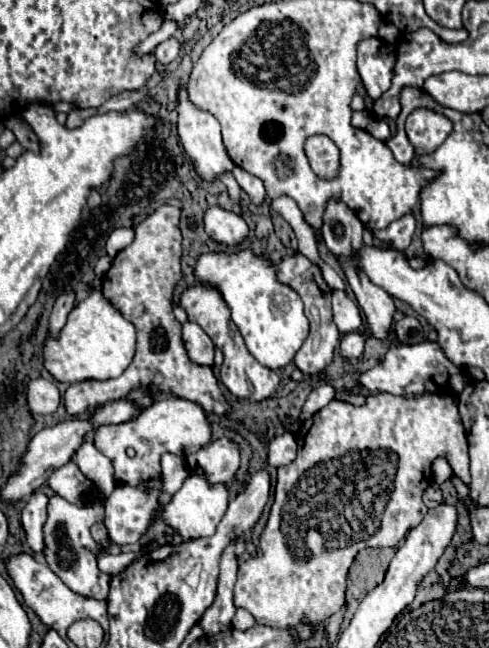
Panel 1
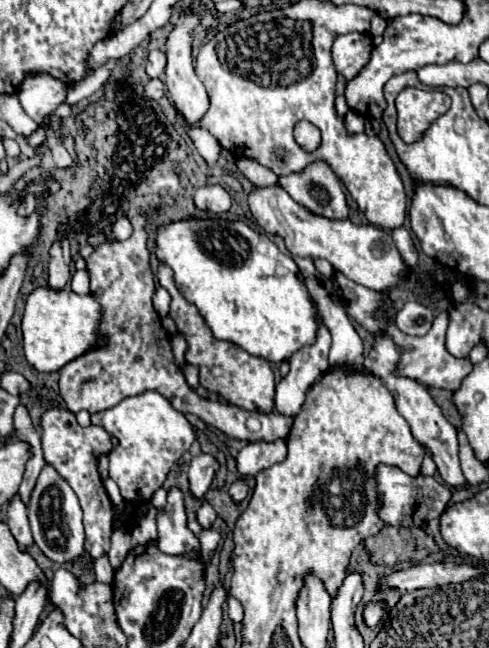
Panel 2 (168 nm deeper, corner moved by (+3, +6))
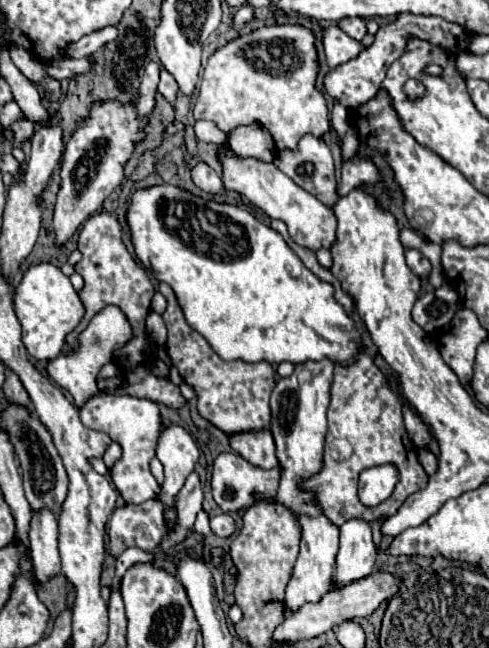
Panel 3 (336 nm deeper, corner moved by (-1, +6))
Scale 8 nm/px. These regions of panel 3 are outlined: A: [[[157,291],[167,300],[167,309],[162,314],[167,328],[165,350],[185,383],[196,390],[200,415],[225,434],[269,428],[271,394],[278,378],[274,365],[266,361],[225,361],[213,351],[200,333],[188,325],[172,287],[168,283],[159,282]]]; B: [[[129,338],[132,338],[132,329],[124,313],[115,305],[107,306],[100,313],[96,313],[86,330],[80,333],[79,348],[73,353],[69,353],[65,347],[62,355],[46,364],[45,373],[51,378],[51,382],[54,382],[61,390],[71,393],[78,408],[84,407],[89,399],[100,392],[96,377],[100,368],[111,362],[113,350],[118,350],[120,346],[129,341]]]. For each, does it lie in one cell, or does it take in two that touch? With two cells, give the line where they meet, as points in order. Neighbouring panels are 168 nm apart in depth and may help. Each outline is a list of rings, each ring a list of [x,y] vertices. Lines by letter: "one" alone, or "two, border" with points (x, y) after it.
A: one
B: one

